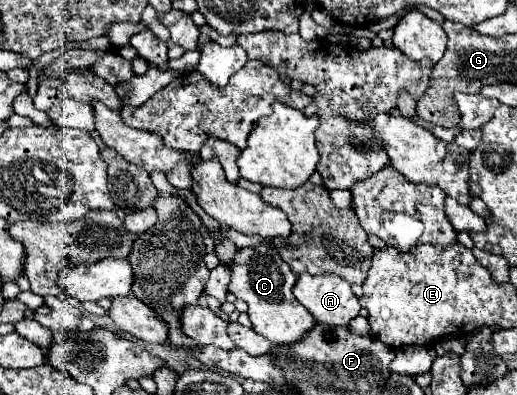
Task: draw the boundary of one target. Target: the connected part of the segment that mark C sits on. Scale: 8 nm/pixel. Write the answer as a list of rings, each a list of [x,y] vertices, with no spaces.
[[[264,245],[244,247],[234,257],[232,281],[228,289],[234,295],[242,295],[242,299],[248,303],[252,329],[258,335],[270,339],[276,347],[296,345],[316,325],[314,317],[310,317],[310,313],[306,313],[306,307],[298,305],[296,297],[292,295],[292,287],[296,285],[296,279],[298,275],[288,267],[286,261],[282,261],[276,249]]]

